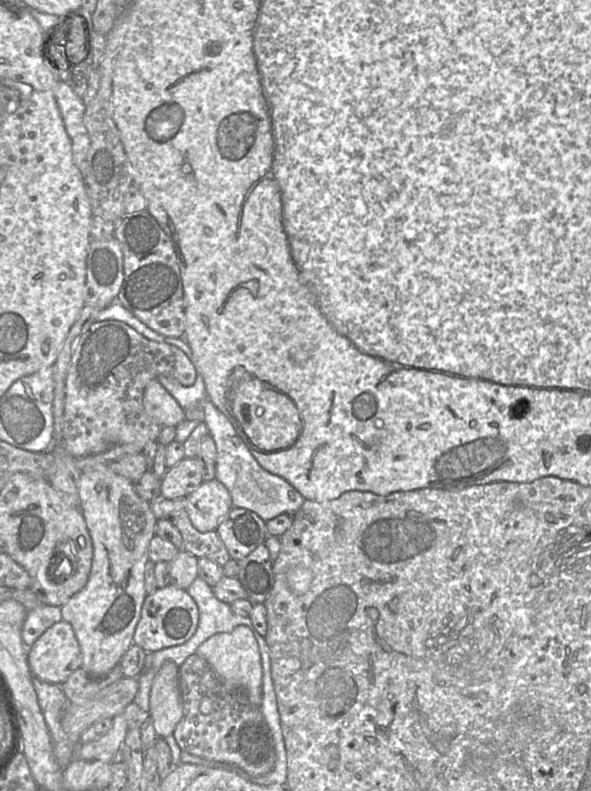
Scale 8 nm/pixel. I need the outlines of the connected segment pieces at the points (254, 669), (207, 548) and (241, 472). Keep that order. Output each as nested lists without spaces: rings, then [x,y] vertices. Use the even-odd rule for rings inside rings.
[[[238,626],[230,633],[216,634],[200,645],[195,654],[210,665],[227,689],[243,693],[252,706],[260,708],[263,672],[259,646],[252,628]]]
[[[185,510],[170,518],[182,536],[182,550],[196,558],[207,558],[223,567],[229,560],[228,551],[215,531],[201,533],[192,525]]]
[[[209,399],[202,402],[201,408],[204,414],[203,423],[217,450],[215,479],[229,491],[233,507],[250,510],[265,522],[281,514],[293,515],[298,511],[305,502],[303,496],[285,479],[269,473],[258,464],[230,421]]]

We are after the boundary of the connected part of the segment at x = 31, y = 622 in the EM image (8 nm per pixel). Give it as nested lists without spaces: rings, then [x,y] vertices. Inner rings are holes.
[[[42,606],[27,613],[22,629],[22,640],[26,647],[35,641],[52,625],[62,621],[61,607]]]

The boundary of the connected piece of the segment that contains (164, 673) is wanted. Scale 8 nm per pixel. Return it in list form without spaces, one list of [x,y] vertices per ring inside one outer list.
[[[166,662],[155,676],[150,691],[149,716],[160,739],[172,736],[183,716],[179,689],[179,666]]]

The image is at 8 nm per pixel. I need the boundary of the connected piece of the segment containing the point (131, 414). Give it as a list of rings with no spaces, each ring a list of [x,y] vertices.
[[[118,320],[92,322],[79,338],[71,358],[60,445],[72,456],[82,458],[103,453],[115,445],[134,445],[143,449],[148,442],[157,441],[162,426],[147,414],[143,398],[149,382],[159,376],[172,378],[182,386],[191,386],[196,380],[196,367],[177,347],[149,340],[124,322]]]

